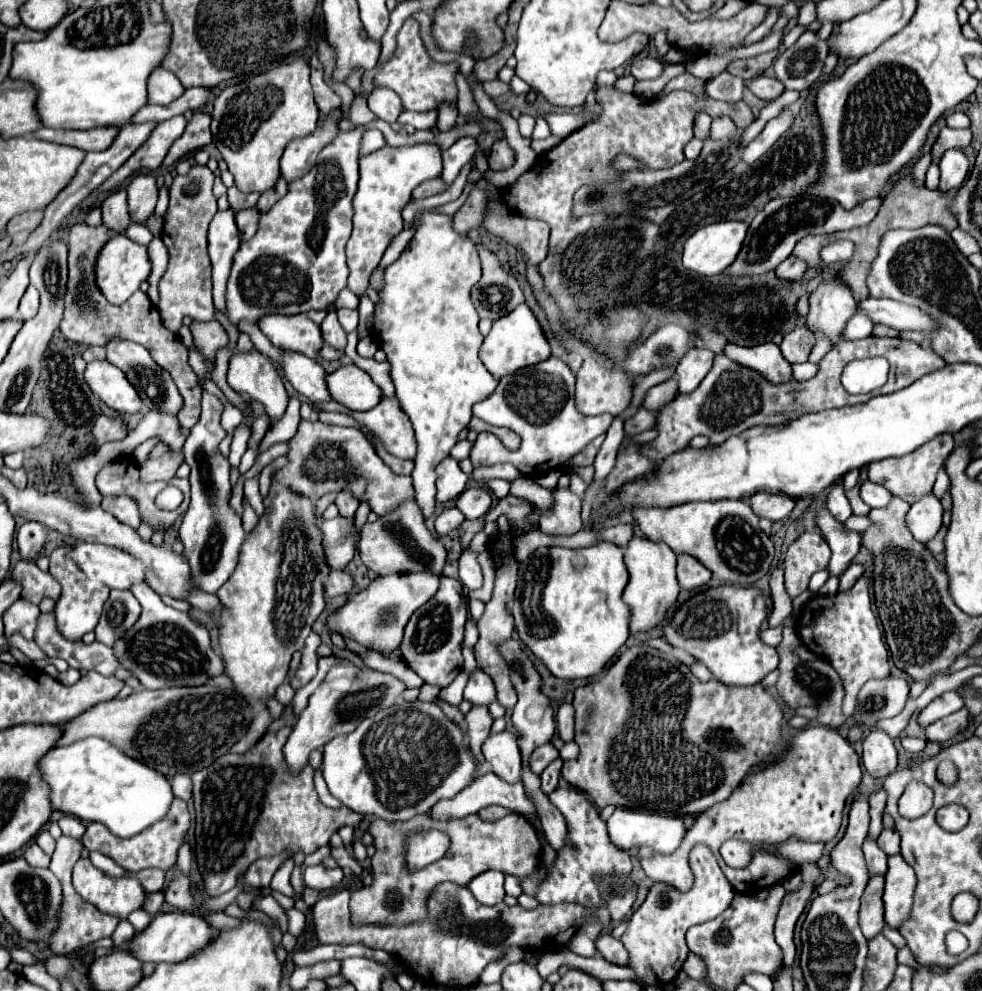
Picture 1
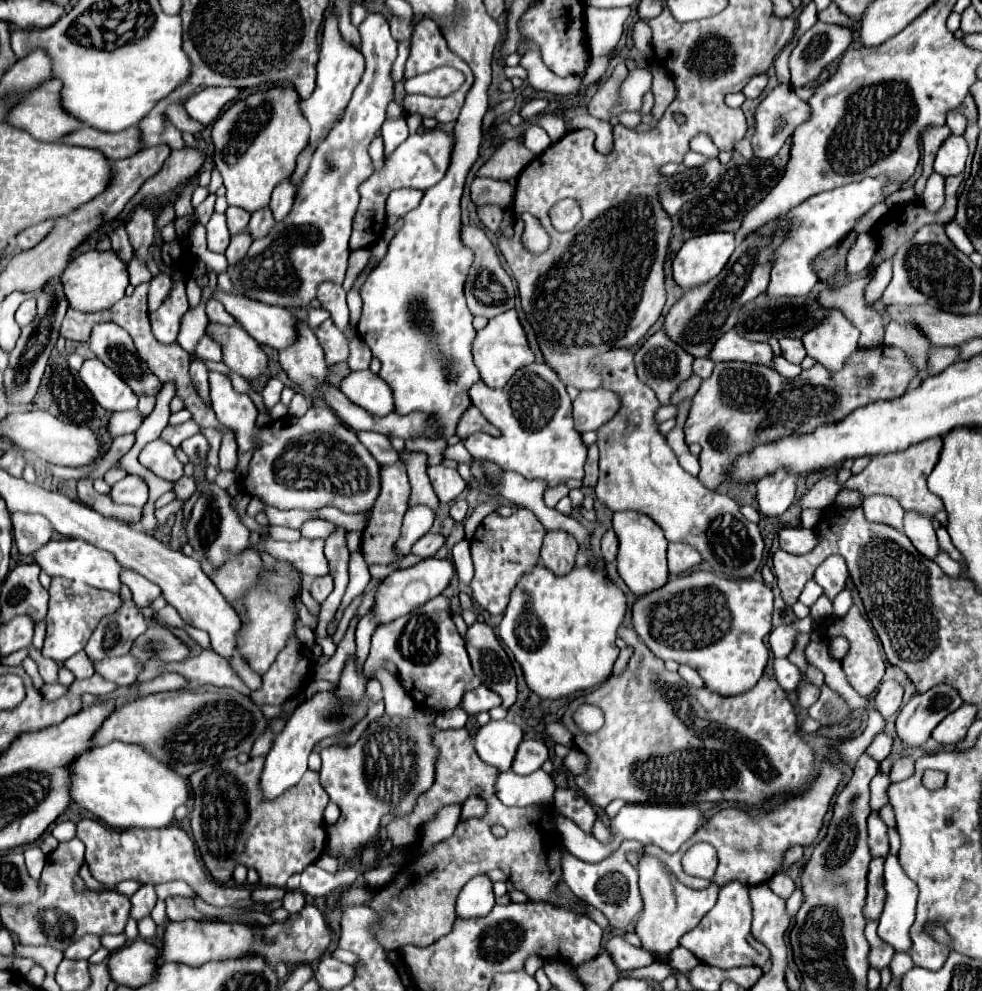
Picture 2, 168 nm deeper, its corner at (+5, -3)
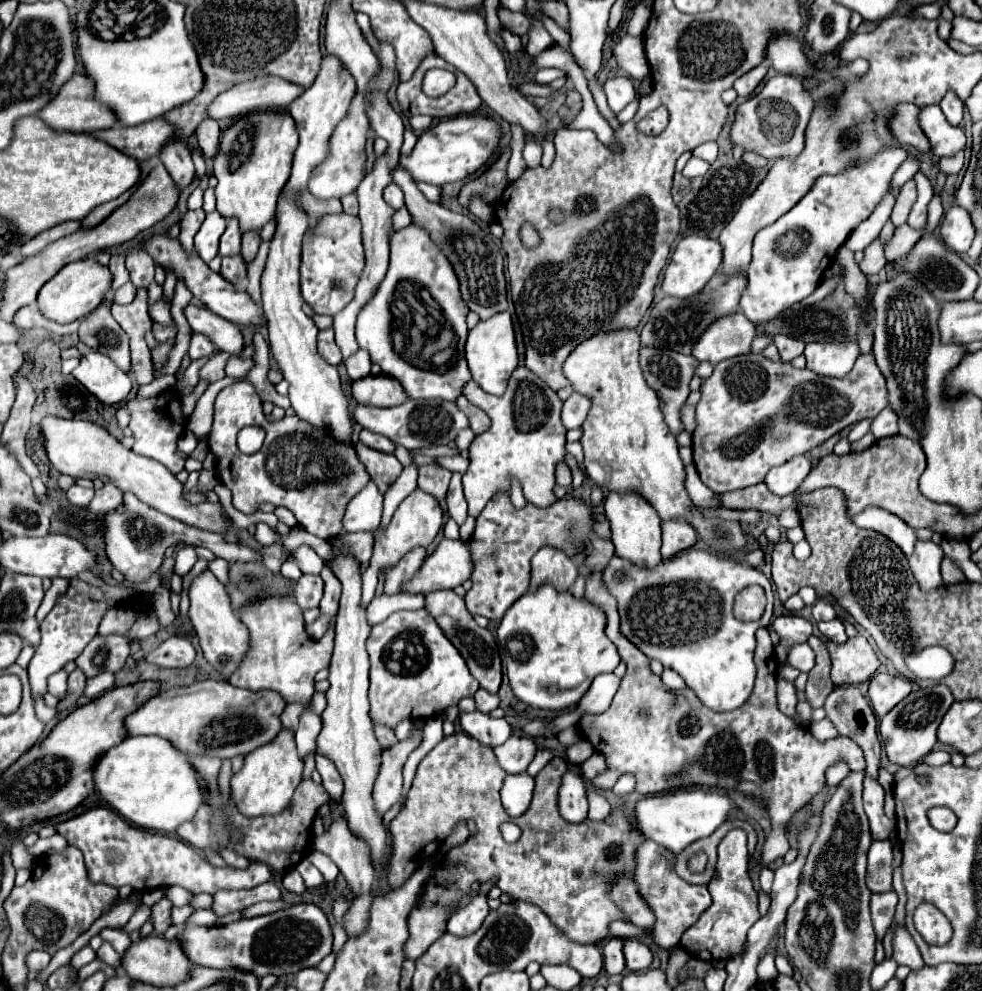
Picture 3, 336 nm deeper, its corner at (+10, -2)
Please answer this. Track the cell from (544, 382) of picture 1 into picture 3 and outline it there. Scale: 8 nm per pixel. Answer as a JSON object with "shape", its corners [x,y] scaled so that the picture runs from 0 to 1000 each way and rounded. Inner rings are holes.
{"shape":[[[529,368],[520,382],[518,382],[518,391],[514,395],[514,399],[504,401],[494,397],[484,384],[478,384],[471,393],[471,399],[486,411],[490,411],[498,423],[500,423],[500,431],[496,433],[496,437],[490,437],[482,443],[480,451],[478,451],[478,473],[471,479],[471,491],[474,491],[474,504],[478,508],[478,520],[480,522],[488,522],[488,518],[494,514],[496,506],[506,497],[506,495],[518,495],[518,481],[524,479],[535,495],[535,504],[547,512],[559,512],[565,506],[563,499],[563,489],[565,489],[565,469],[569,465],[575,465],[575,437],[577,433],[571,427],[571,403],[567,401],[567,397],[557,391],[543,374],[539,374],[535,368]]]}

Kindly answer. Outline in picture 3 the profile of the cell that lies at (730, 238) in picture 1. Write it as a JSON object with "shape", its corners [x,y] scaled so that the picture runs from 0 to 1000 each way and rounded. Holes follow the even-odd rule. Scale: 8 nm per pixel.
{"shape":[[[704,237],[704,239],[696,239],[691,243],[691,247],[687,249],[685,257],[683,257],[683,263],[677,271],[677,277],[675,277],[675,286],[673,286],[673,292],[677,298],[681,300],[689,300],[689,302],[700,302],[700,300],[706,300],[708,296],[712,296],[720,284],[730,275],[734,267],[734,247],[732,243],[728,241],[718,241],[718,239],[710,239],[710,237]]]}

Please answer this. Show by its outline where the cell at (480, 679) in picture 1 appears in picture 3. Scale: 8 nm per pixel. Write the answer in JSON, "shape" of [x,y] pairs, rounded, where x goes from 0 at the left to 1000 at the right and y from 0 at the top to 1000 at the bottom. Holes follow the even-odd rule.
{"shape":[[[488,695],[484,699],[484,709],[486,709],[488,717],[498,719],[498,717],[502,717],[502,715],[508,713],[508,701],[502,701],[502,699],[496,699],[494,695]]]}

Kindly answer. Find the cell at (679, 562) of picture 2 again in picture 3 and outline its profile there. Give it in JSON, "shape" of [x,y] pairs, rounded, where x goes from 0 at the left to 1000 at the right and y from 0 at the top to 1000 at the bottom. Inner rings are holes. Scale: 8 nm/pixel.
{"shape":[[[683,524],[675,528],[675,552],[673,560],[675,564],[683,564],[696,554],[702,554],[708,550],[708,534],[696,526],[696,524]]]}

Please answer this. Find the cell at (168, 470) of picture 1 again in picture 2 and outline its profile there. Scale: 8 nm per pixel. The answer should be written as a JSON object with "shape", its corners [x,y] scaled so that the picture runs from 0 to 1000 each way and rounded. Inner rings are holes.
{"shape":[[[130,478],[126,484],[122,484],[114,490],[112,503],[116,507],[122,507],[122,509],[147,511],[151,507],[151,488],[145,480]]]}

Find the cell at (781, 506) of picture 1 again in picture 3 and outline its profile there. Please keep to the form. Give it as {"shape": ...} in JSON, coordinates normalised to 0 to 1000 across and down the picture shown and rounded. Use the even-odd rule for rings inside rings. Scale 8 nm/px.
{"shape":[[[810,459],[805,465],[787,471],[781,477],[779,487],[789,499],[803,499],[814,493],[814,489],[824,479],[824,475],[826,475],[826,461]]]}

